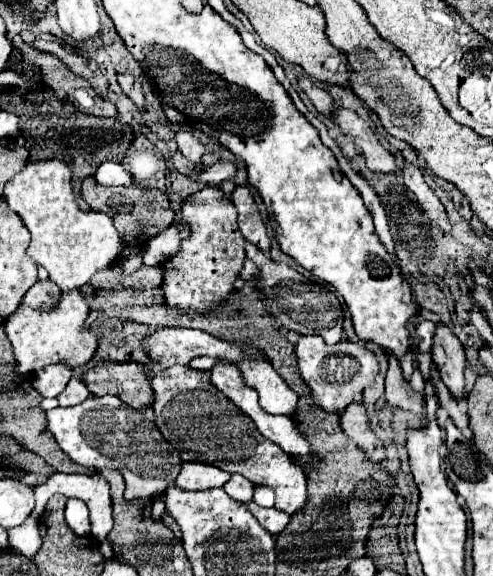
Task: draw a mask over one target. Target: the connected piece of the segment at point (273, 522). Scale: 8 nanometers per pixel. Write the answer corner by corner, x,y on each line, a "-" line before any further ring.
249,502
247,508
253,512
253,516
259,520
259,524
269,530
271,536
277,536
283,532
283,528
289,524
289,514
277,510
277,508
261,508
255,502

